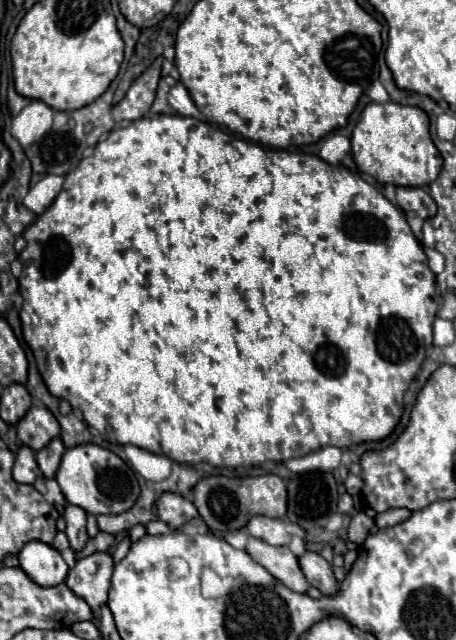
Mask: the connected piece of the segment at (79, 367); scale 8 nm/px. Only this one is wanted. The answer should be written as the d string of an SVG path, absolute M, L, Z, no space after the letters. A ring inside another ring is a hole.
M156 114L152 118L138 118L134 122L122 124L120 128L114 128L108 134L108 138L104 140L104 144L98 142L94 146L92 154L82 158L82 162L78 164L76 170L68 172L60 194L26 228L24 240L26 240L26 248L20 252L22 274L18 278L20 292L22 292L22 298L24 298L22 310L20 310L22 334L24 334L24 340L28 342L28 346L34 352L40 376L42 376L46 388L50 390L50 394L54 394L54 396L58 396L62 400L68 400L70 406L80 410L84 420L92 428L96 428L102 436L106 436L110 442L134 444L134 446L144 448L144 450L164 454L170 460L180 462L180 464L202 464L202 462L206 462L210 466L226 466L226 468L260 466L260 464L264 464L268 460L286 462L286 460L296 458L296 456L306 456L308 452L320 450L324 446L348 448L348 446L354 446L354 444L360 444L360 442L382 440L400 422L402 408L404 408L402 406L402 396L408 390L414 374L422 366L428 350L432 348L432 322L434 322L434 318L438 314L438 302L440 302L440 296L434 296L434 300L432 300L432 292L436 294L436 290L438 290L436 276L428 268L428 256L426 256L424 248L420 246L420 242L416 242L416 236L414 236L414 232L410 230L410 226L406 222L406 216L386 196L382 196L374 186L370 186L358 174L350 172L344 166L328 164L328 162L320 160L318 156L304 154L304 152L270 150L270 148L264 148L260 144L236 138L236 136L224 132L222 128L214 128L212 124L200 122L196 118L186 118L186 116L178 116L178 114ZM420 264L424 264L424 268L428 268L428 272L420 272Z

